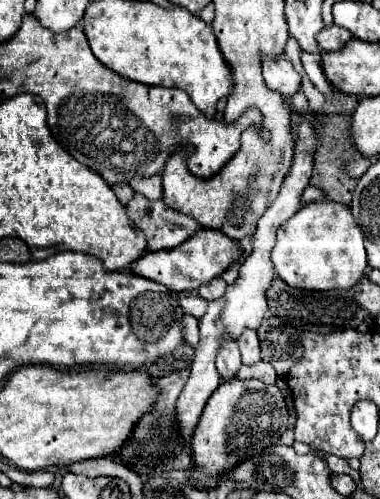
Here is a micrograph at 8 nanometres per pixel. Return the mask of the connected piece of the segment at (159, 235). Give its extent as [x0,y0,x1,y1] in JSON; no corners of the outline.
[127,192,199,250]

